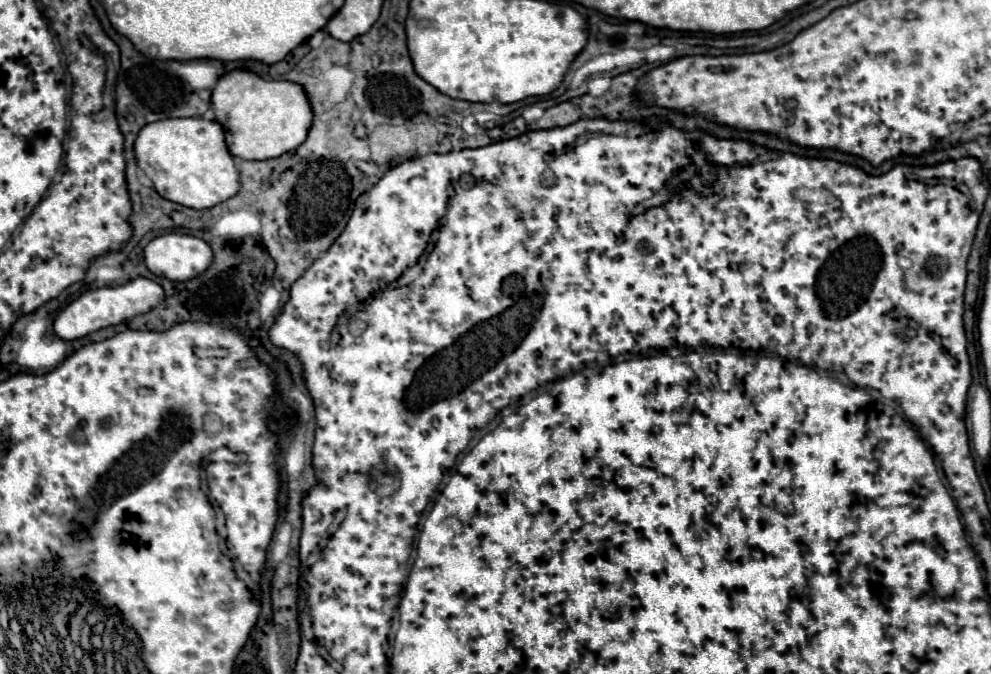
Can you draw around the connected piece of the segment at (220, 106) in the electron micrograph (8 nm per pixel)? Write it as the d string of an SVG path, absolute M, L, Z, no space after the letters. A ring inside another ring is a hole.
M240 69L218 79L210 103L216 121L224 129L228 151L242 159L272 159L284 151L296 149L306 139L312 123L312 109L302 87L288 81L262 79Z

